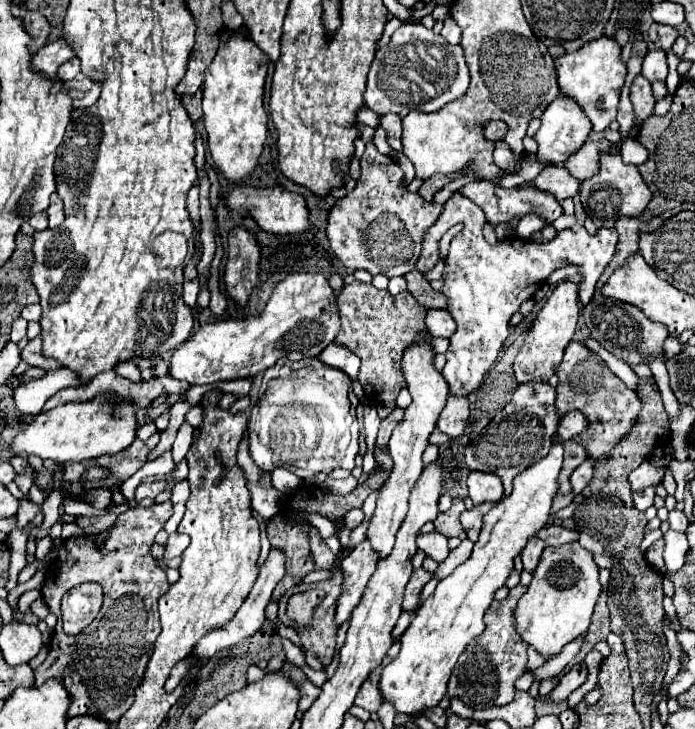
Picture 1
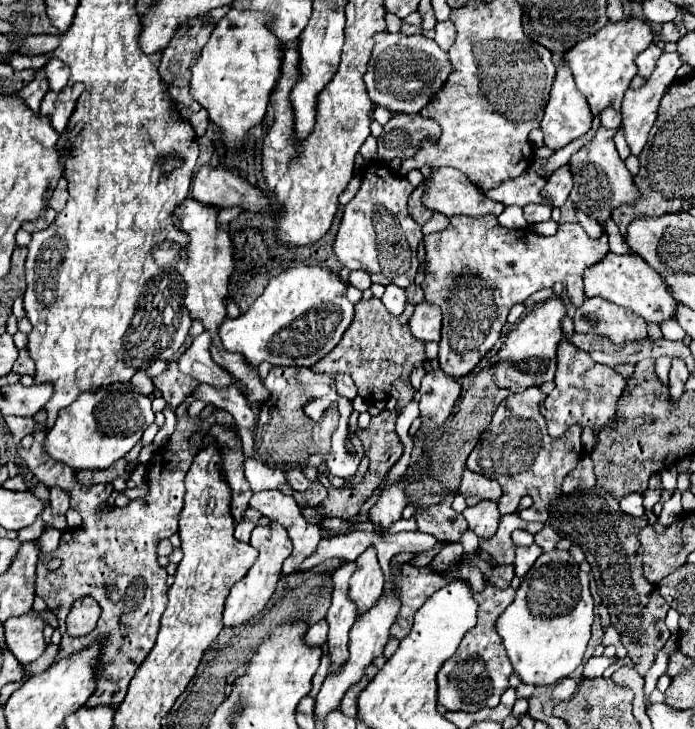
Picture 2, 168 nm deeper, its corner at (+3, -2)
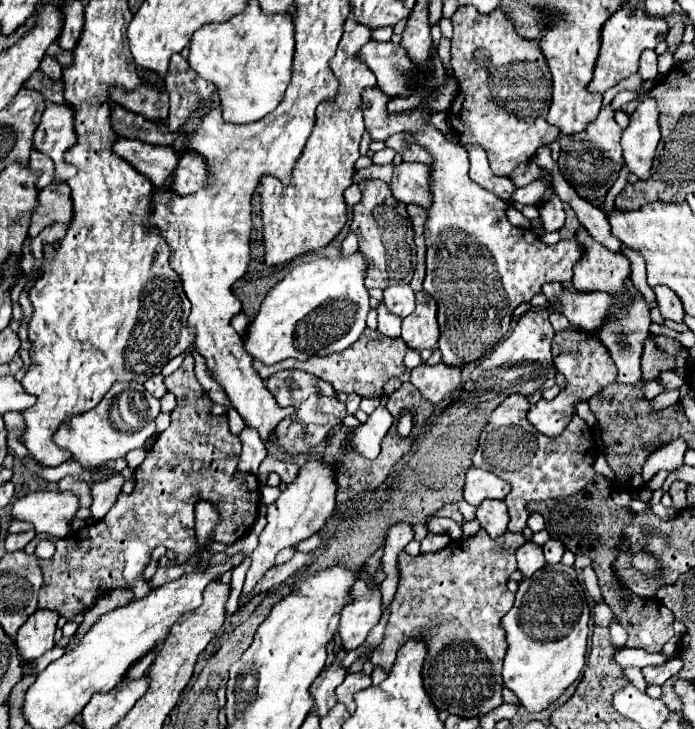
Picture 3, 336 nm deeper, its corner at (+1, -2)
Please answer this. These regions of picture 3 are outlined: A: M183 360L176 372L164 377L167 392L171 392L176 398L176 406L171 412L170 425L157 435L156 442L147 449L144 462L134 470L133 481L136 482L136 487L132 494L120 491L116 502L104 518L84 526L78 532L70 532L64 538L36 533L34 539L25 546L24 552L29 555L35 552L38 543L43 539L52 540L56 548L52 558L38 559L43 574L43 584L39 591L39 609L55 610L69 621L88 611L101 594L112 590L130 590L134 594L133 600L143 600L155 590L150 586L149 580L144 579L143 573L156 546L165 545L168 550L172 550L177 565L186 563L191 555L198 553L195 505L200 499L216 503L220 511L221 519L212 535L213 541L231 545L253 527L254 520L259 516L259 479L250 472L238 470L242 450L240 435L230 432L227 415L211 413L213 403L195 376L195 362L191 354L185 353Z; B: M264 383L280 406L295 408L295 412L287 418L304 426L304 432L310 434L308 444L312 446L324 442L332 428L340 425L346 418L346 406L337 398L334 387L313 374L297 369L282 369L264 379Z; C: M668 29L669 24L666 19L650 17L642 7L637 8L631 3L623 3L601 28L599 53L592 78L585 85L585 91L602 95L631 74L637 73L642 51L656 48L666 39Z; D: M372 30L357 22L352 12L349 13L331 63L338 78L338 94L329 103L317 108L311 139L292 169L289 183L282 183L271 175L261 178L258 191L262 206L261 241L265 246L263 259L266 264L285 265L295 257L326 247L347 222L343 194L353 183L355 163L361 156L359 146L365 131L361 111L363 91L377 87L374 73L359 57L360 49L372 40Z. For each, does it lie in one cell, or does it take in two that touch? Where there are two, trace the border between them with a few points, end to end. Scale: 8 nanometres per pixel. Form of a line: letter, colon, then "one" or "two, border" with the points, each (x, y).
A: one
B: one
C: one
D: one

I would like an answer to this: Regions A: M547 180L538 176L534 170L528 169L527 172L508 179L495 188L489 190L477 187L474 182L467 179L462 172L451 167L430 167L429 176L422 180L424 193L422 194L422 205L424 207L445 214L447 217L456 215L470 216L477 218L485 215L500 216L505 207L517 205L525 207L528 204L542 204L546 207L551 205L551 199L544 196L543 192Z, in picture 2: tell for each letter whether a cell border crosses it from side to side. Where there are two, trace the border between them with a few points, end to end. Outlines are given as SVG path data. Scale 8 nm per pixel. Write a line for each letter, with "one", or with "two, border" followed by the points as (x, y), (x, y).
A: two, border (479, 187), (486, 196), (499, 201), (504, 207)

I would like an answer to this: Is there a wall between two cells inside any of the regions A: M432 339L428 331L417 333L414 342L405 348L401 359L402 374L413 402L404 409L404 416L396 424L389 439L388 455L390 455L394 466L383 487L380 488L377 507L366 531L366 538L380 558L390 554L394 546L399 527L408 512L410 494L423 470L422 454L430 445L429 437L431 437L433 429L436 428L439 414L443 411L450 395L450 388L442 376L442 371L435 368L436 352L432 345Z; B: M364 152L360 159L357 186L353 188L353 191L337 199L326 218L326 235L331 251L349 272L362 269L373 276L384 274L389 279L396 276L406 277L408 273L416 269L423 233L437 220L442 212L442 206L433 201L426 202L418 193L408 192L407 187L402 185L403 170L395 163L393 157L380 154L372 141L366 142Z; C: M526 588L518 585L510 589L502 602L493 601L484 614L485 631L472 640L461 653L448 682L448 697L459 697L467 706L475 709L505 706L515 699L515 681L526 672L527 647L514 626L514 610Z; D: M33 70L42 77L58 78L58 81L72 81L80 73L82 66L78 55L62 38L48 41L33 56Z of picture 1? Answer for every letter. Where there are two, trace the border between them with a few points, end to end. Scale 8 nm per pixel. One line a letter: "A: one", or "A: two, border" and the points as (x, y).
A: one
B: one
C: one
D: two, border (77, 57), (74, 56), (67, 59), (57, 69), (56, 76)

